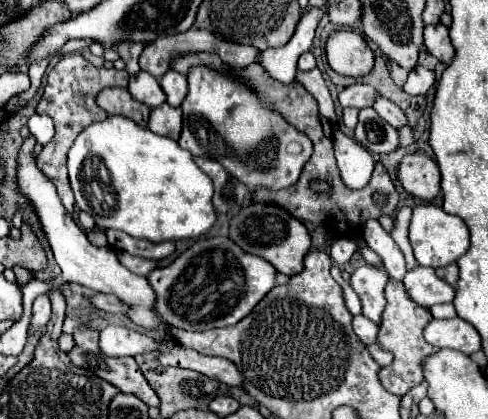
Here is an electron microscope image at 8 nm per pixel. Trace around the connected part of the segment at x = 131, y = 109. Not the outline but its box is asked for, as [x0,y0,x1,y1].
[97,87,151,127]

